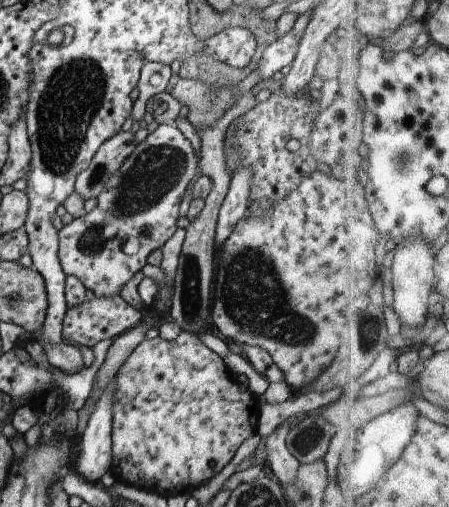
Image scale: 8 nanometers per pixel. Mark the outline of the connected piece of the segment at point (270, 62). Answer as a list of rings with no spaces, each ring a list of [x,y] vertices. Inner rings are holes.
[[[291,31],[271,42],[261,56],[257,67],[261,81],[272,78],[277,71],[293,63],[299,42],[298,37],[295,37]]]

